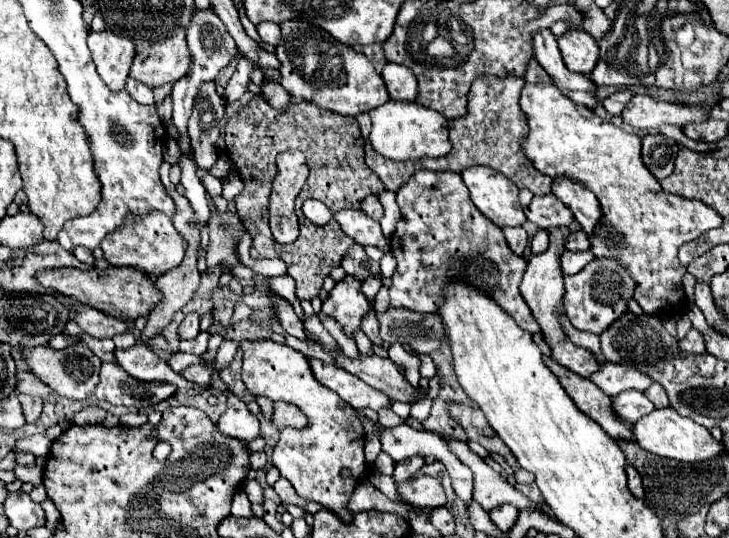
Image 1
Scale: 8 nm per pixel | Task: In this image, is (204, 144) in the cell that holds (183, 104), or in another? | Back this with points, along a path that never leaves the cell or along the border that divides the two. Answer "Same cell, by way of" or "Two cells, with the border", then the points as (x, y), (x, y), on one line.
Two cells, with the border (192, 149), (187, 124), (193, 111), (194, 99), (197, 98), (197, 92), (205, 82), (213, 82)

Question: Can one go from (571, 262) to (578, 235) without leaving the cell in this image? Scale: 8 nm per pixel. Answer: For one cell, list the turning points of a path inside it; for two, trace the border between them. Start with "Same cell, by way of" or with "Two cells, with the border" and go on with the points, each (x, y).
Two cells, with the border (565, 250), (576, 252), (587, 251), (589, 248), (591, 248)

